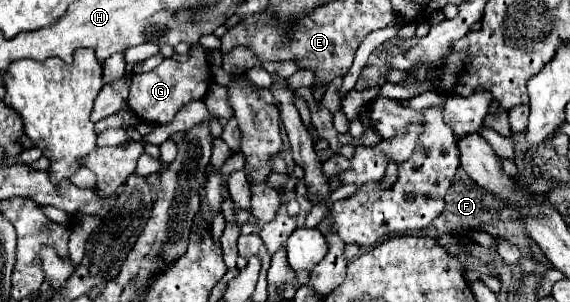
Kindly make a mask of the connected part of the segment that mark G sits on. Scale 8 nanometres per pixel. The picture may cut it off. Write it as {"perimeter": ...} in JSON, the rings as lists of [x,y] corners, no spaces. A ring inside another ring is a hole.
{"perimeter":[[[197,43],[189,49],[187,61],[165,59],[157,69],[149,73],[139,73],[139,75],[133,73],[127,105],[139,119],[147,123],[165,125],[175,117],[175,113],[183,105],[195,99],[203,99],[209,87],[211,87],[211,75],[209,75],[209,63],[207,63],[207,49]]]}

